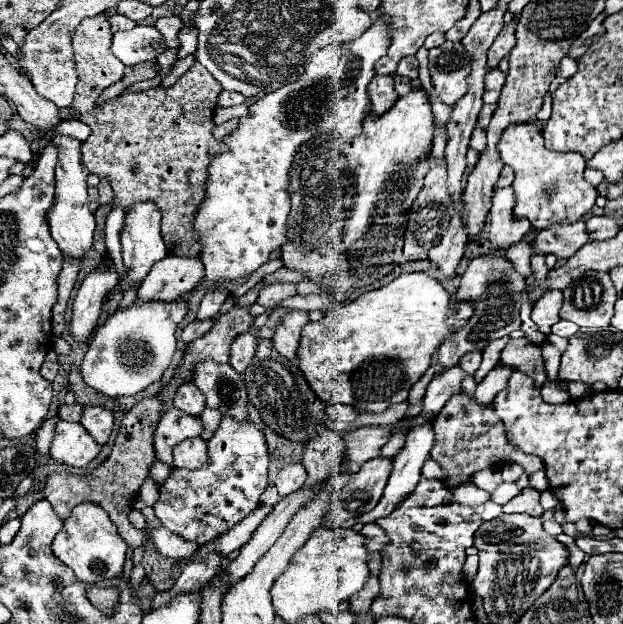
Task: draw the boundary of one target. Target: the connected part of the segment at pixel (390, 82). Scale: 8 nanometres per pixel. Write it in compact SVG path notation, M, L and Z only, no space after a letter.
M376 75L370 81L370 101L374 113L386 113L394 103L398 95L394 91L394 79L392 75Z

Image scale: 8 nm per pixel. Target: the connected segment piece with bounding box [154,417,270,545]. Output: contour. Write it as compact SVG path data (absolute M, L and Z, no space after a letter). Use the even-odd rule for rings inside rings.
M222 417L218 429L208 439L208 465L204 465L202 469L194 469L194 471L172 469L170 477L160 487L160 497L154 505L156 517L172 533L188 541L196 541L204 545L220 537L224 531L230 531L236 523L240 523L260 505L260 495L264 493L266 483L268 483L268 463L270 459L268 459L264 433L256 427L256 423L252 419L244 419L244 423L236 423L236 419Z

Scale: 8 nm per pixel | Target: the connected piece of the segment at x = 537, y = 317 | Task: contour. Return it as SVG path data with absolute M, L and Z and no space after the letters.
M546 291L544 297L534 305L532 321L536 323L540 333L550 335L552 325L560 321L560 315L558 315L560 307L562 307L562 293L560 291Z

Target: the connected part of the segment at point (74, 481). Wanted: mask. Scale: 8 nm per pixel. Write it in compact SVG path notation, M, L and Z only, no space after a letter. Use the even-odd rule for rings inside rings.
M158 397L142 399L122 419L122 427L120 427L120 433L118 433L116 443L112 447L112 453L110 453L110 457L102 465L98 465L88 475L72 475L72 473L66 473L66 471L50 473L42 493L50 501L52 509L58 513L58 517L60 519L68 519L70 511L78 503L84 503L84 501L98 503L110 515L112 523L118 527L118 531L124 537L124 541L132 549L136 549L138 543L142 543L142 531L134 529L130 525L130 521L128 521L128 513L130 513L128 499L138 495L138 489L140 489L140 485L144 483L144 479L146 479L146 475L150 471L150 465L154 461L152 435L154 435L154 429L156 429L156 425L158 425L162 415L164 415L162 413L162 401Z

